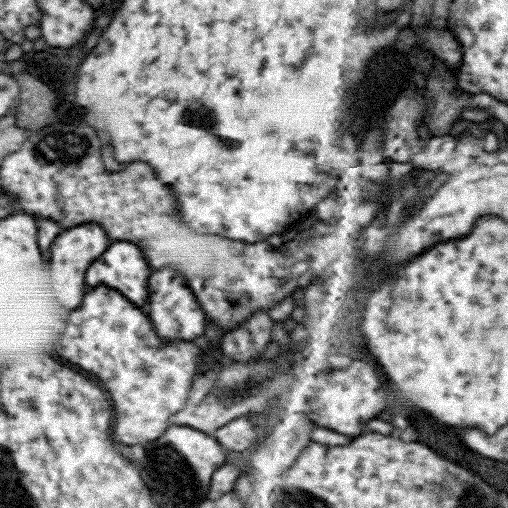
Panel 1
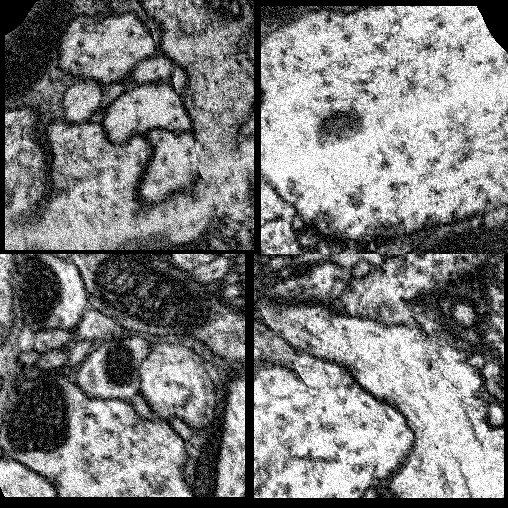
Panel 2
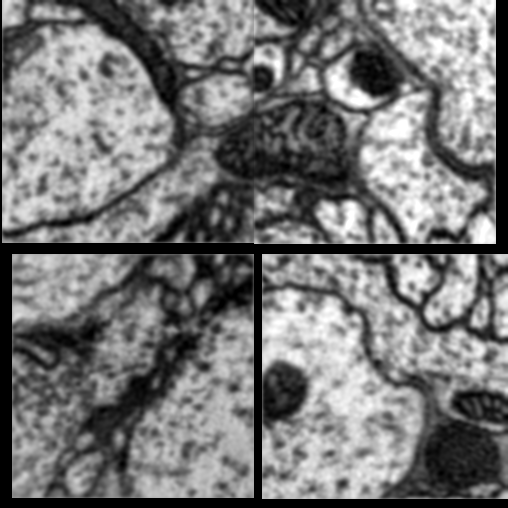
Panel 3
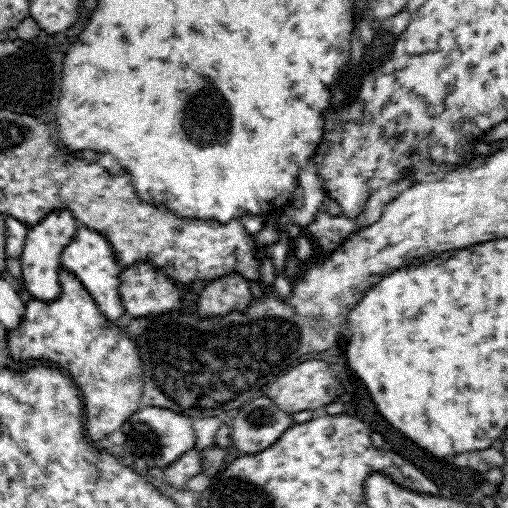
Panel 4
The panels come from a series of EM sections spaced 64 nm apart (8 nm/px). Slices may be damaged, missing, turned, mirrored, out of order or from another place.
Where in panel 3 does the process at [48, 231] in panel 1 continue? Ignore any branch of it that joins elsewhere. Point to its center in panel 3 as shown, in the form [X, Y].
[478, 322]

